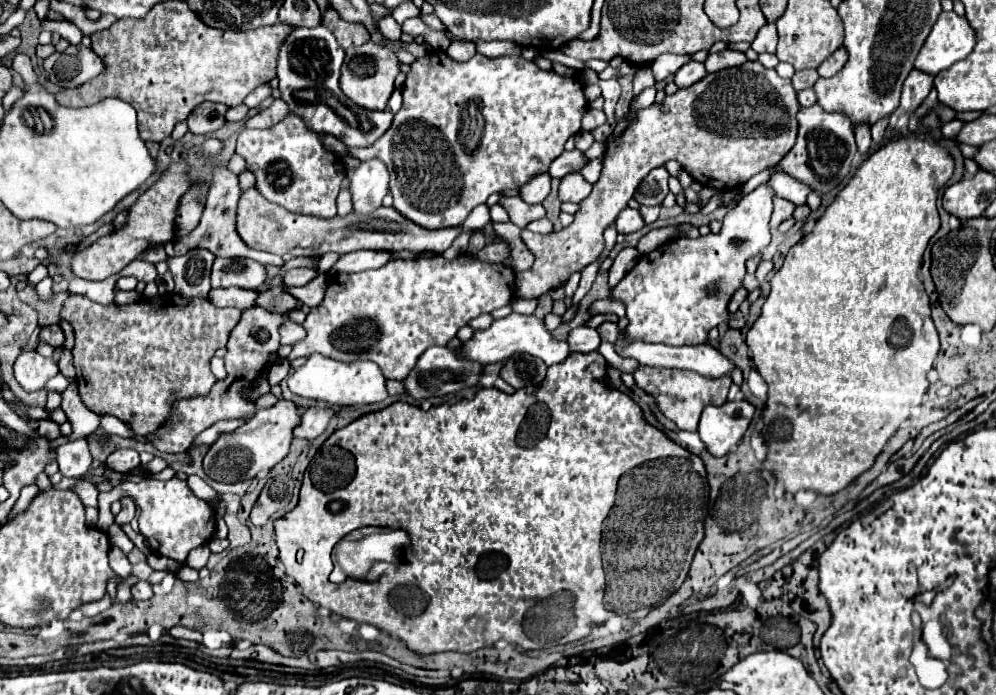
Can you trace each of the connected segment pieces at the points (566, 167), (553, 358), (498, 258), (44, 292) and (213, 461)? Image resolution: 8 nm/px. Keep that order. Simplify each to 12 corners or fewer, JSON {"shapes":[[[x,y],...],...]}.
{"shapes":[[[579,150],[563,152],[549,166],[551,178],[563,178],[573,168],[581,170],[587,158]],[[511,312],[461,346],[467,360],[531,354],[547,366],[571,354],[543,320]],[[504,243],[487,244],[475,258],[502,263],[511,252]],[[43,278],[35,286],[41,300],[51,302],[52,279]],[[257,410],[205,454],[209,478],[233,484],[281,462],[301,410]]]}

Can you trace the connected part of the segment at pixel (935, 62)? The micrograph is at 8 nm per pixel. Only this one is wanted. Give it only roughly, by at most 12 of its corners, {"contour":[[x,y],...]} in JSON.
{"contour":[[941,12],[913,68],[937,76],[967,58],[975,32]]}

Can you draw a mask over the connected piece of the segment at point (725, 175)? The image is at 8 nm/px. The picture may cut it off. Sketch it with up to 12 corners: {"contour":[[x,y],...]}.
{"contour":[[707,74],[607,142],[567,228],[521,240],[521,298],[597,262],[649,170],[721,192],[795,144],[789,78]]}

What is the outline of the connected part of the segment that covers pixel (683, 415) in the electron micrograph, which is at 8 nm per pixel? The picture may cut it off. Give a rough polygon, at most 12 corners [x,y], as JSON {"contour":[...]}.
{"contour":[[639,366],[635,384],[679,430],[725,404],[731,378]]}

